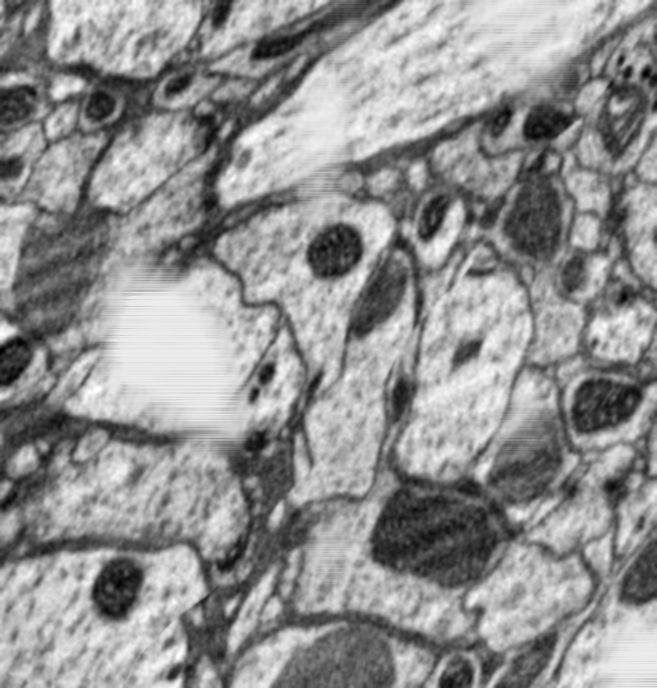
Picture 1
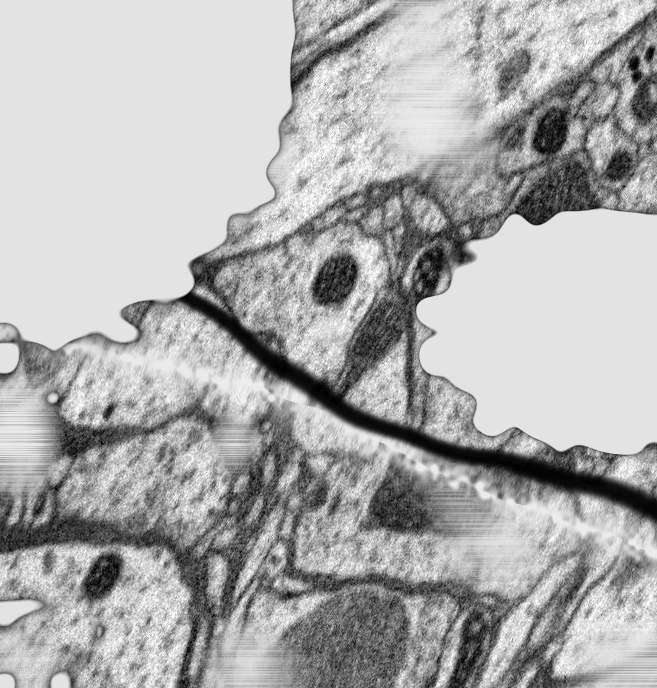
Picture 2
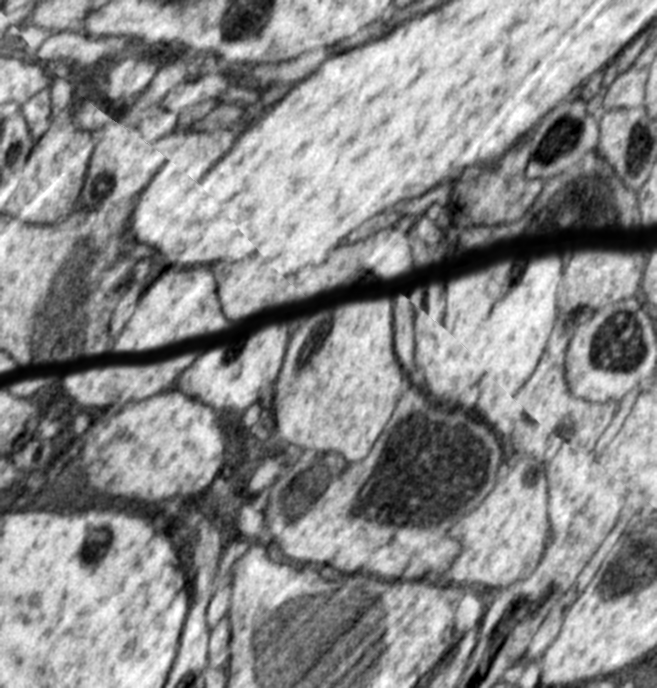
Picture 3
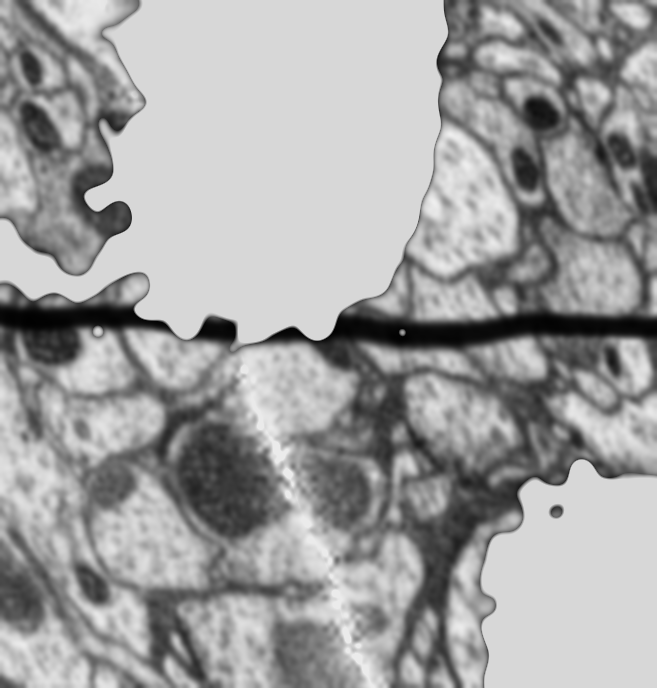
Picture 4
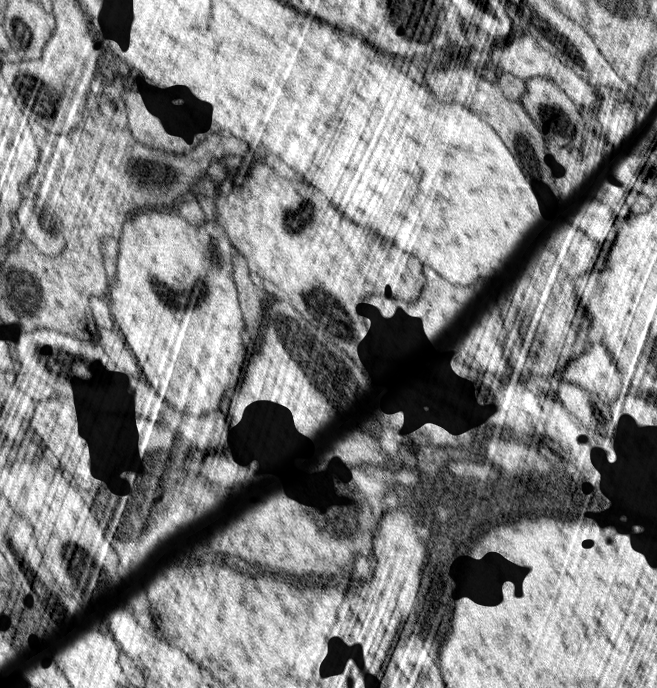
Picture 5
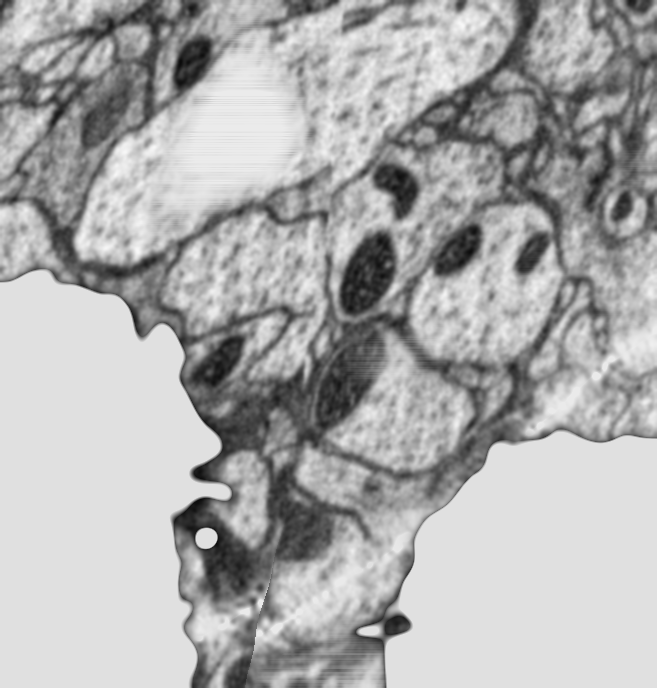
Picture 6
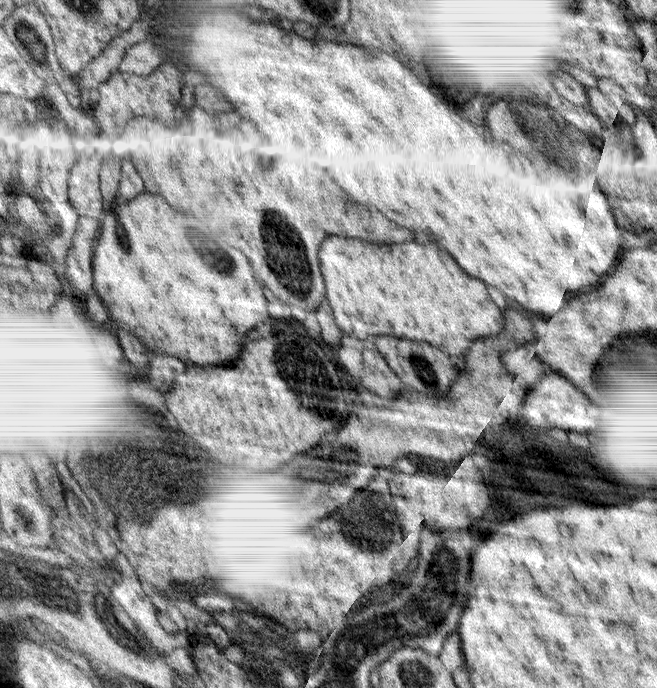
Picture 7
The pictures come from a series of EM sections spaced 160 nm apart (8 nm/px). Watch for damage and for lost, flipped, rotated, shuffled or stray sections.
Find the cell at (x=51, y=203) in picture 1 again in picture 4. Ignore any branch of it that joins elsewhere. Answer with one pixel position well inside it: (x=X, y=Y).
(x=576, y=175)

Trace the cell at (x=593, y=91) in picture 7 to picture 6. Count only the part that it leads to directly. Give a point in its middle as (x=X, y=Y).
(x=63, y=70)

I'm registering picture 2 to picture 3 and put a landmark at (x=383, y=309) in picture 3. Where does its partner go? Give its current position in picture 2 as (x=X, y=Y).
(x=403, y=372)

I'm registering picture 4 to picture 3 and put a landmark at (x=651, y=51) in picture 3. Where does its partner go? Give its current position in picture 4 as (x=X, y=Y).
(x=27, y=50)

